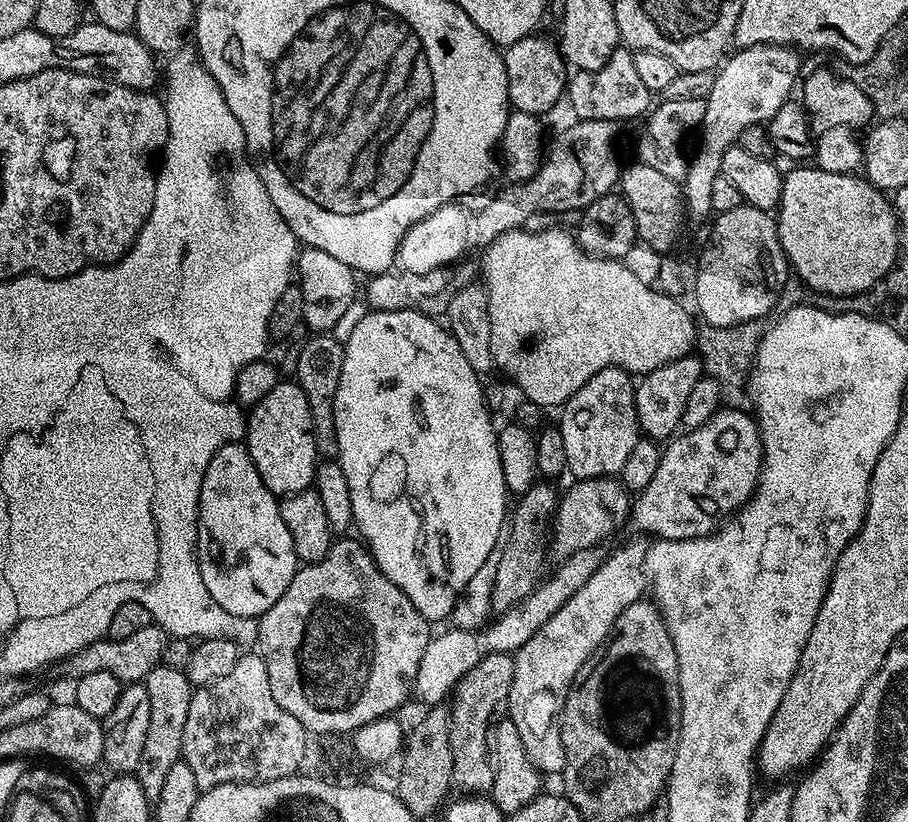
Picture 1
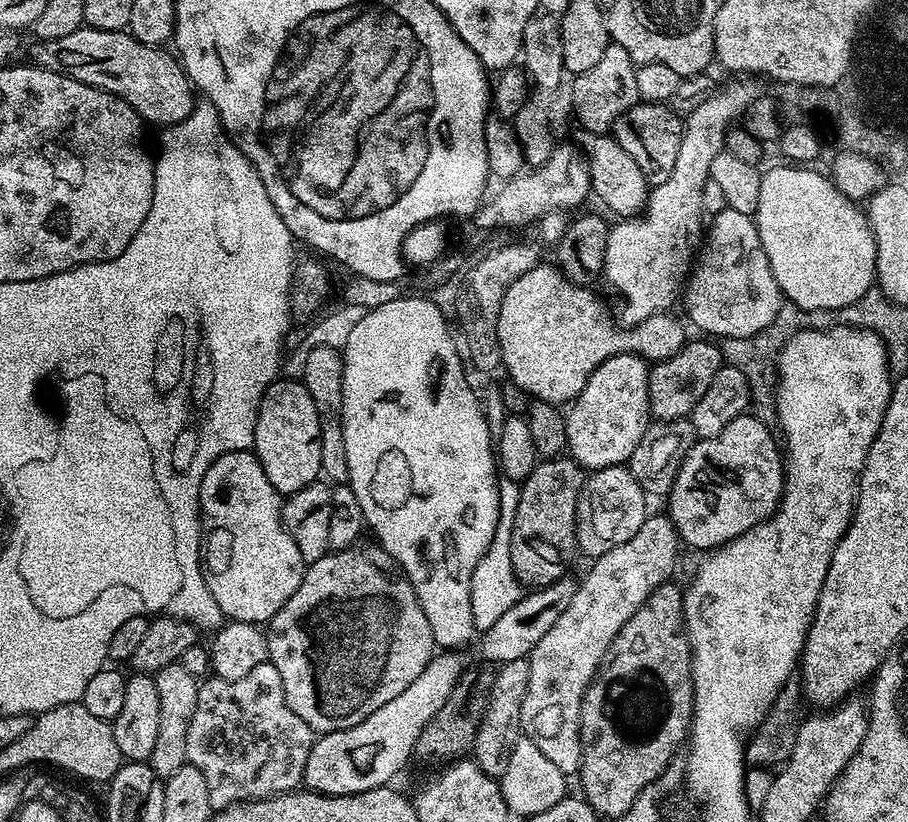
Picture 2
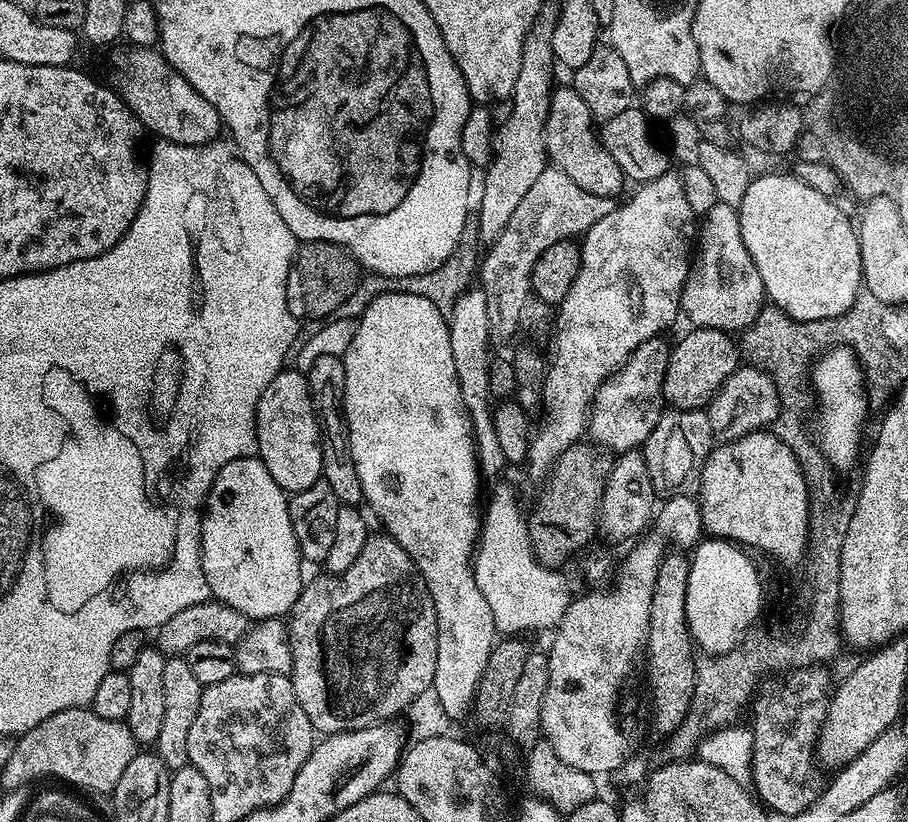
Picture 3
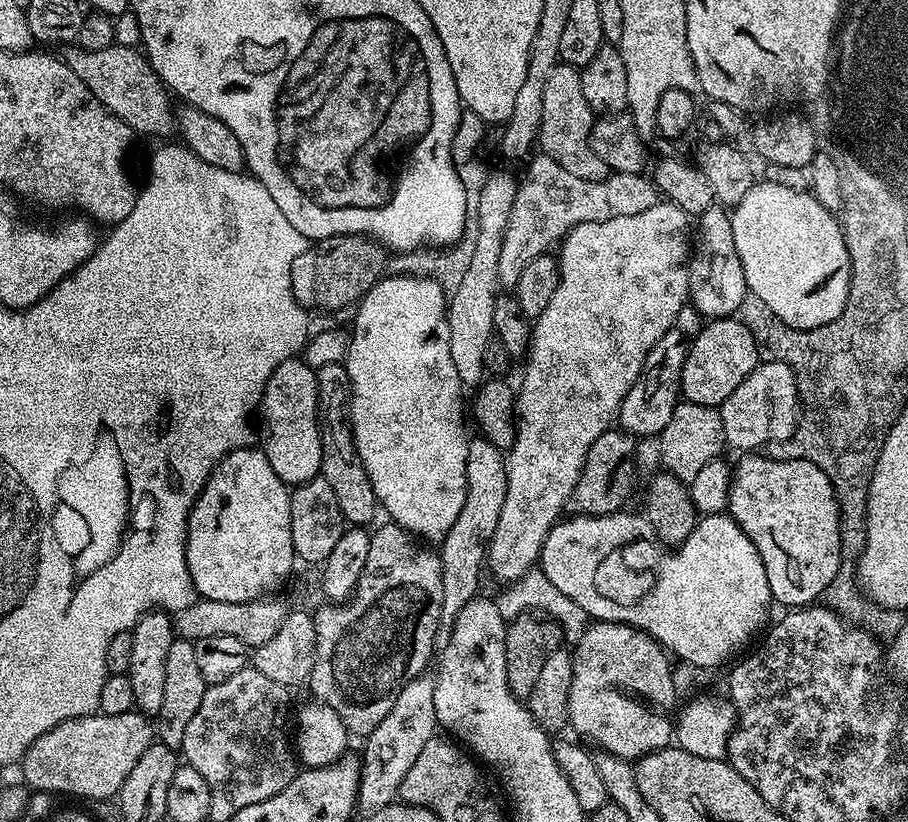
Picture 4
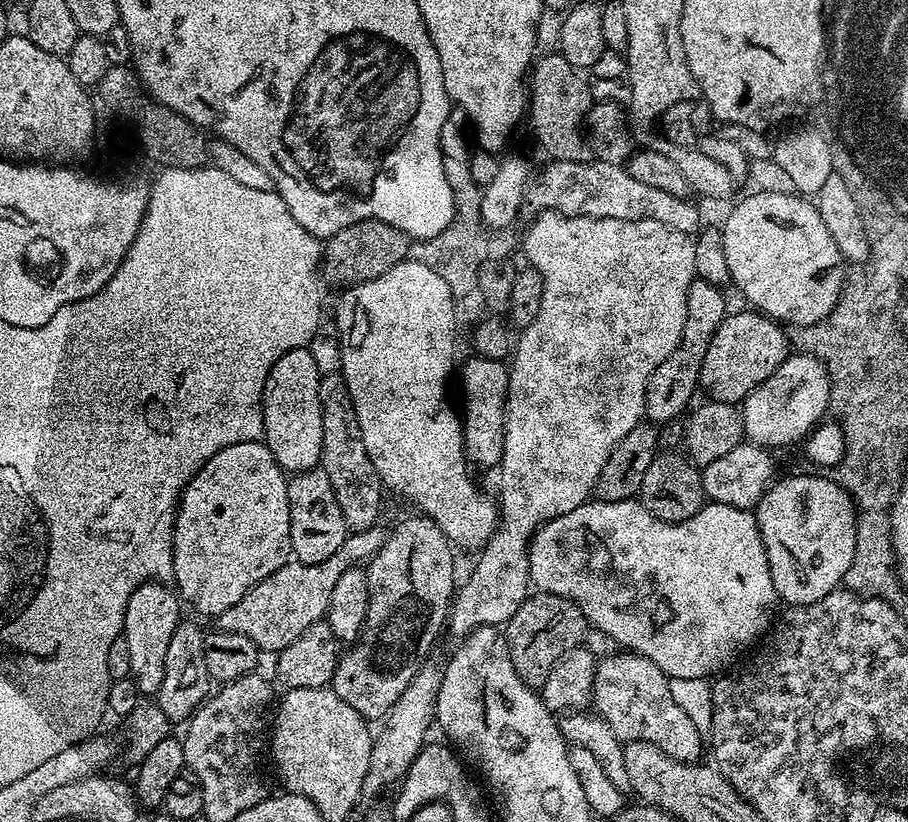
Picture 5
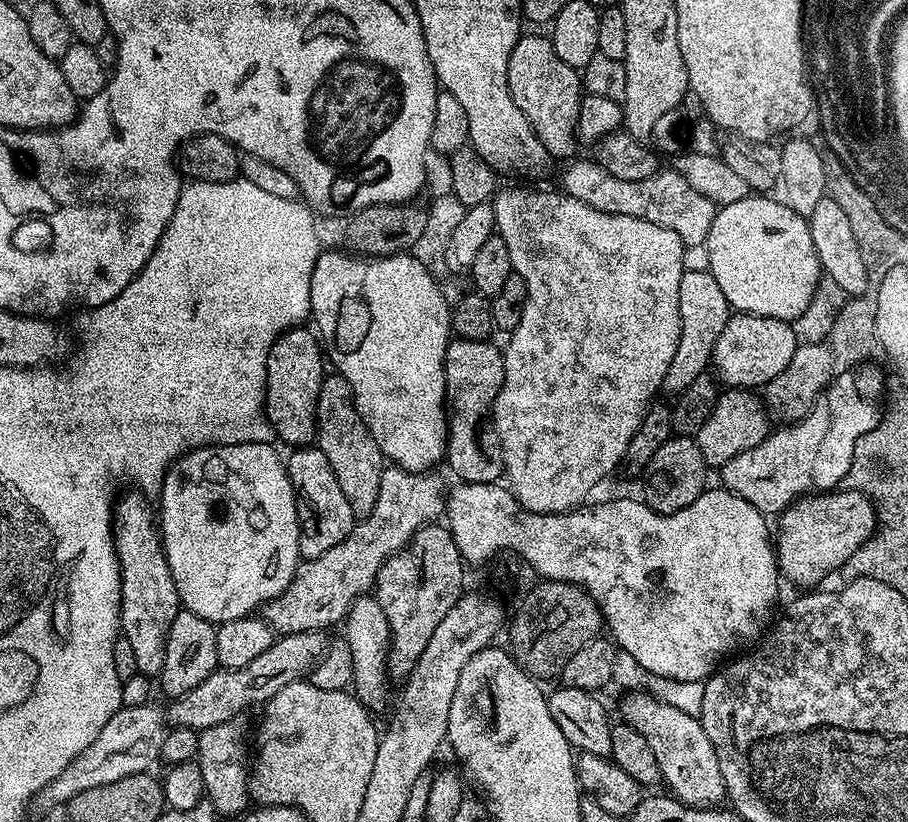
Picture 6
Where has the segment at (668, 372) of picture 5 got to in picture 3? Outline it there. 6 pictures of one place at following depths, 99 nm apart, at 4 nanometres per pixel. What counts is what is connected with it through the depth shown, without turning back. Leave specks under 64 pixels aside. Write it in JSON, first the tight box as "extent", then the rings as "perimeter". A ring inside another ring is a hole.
{"extent":[587,335,672,454],"perimeter":[[[663,335],[650,338],[630,354],[630,358],[606,383],[598,390],[598,394],[592,403],[592,415],[588,418],[587,435],[591,443],[599,444],[601,448],[612,454],[623,454],[639,449],[650,438],[650,430],[658,426],[658,418],[664,411],[664,379],[666,378],[666,366],[672,353],[669,341],[664,341]]]}

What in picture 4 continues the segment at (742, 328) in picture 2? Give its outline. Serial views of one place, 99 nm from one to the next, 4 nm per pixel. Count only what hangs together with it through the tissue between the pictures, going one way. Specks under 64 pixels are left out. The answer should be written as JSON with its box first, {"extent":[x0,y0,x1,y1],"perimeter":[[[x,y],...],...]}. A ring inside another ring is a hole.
{"extent":[688,203,750,318],"perimeter":[[[717,203],[711,204],[700,217],[694,228],[694,243],[690,248],[688,265],[688,298],[691,307],[699,310],[704,318],[732,318],[744,304],[744,299],[749,299],[750,293],[746,274],[742,270],[742,262],[738,258],[738,250],[734,246],[734,230],[732,229],[732,217],[727,207]]]}

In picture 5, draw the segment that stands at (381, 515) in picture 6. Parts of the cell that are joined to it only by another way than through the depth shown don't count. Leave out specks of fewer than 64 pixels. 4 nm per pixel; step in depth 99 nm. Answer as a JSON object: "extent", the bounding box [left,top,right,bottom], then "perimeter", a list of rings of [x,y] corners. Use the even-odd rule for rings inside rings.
{"extent":[214,526,385,654],"perimeter":[[[377,526],[365,532],[353,532],[344,539],[344,544],[326,562],[321,564],[304,564],[295,558],[289,559],[274,574],[262,578],[230,610],[215,617],[214,624],[221,632],[246,634],[261,653],[279,654],[302,630],[308,630],[319,620],[325,619],[330,606],[330,596],[334,594],[334,585],[338,578],[353,566],[363,565],[371,560],[373,554],[384,544],[385,529]]]}

